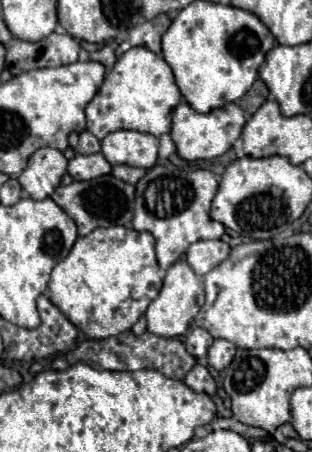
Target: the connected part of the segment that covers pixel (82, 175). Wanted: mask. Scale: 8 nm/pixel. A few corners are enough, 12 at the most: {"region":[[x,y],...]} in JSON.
{"region":[[76,154],[68,162],[72,180],[92,180],[110,172],[102,154]]}

